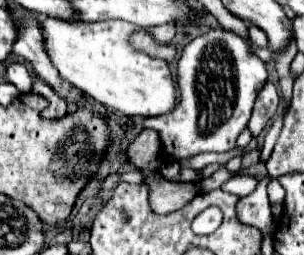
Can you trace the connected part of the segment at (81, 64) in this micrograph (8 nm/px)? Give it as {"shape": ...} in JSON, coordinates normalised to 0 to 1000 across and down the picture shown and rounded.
{"shape":[[[151,71],[138,133],[151,157],[158,220],[211,314],[303,376],[349,424],[388,431],[408,455],[533,455],[579,416],[579,337],[546,243],[480,227],[421,180],[421,149],[454,118],[428,86],[342,78],[342,86],[211,86]]]}

